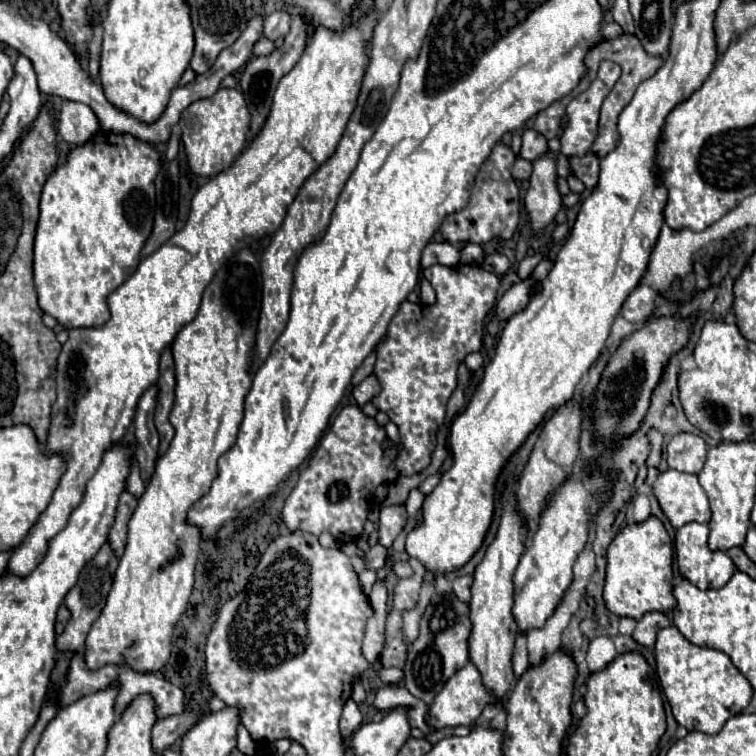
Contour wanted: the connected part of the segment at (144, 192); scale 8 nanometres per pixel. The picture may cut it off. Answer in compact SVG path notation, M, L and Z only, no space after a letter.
M97 133L91 141L85 145L73 149L67 157L67 161L55 169L55 173L47 179L43 193L41 193L41 215L39 215L39 225L37 225L37 237L35 237L35 289L39 295L39 307L43 313L51 315L57 319L59 325L65 329L81 329L81 327L101 327L109 321L109 307L107 299L109 295L137 269L141 261L141 249L145 241L151 235L153 229L153 211L155 211L155 177L159 171L159 153L143 141L137 141L131 135L115 135L115 133Z

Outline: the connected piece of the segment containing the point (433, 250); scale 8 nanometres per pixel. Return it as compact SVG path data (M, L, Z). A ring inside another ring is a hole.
M441 241L441 243L429 243L425 249L423 249L423 257L421 257L421 267L427 269L431 265L457 265L459 263L459 249L453 247L451 243L447 241Z

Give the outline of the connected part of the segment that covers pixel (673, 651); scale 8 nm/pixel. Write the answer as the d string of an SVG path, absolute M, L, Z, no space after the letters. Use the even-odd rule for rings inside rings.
M675 625L665 627L657 633L655 659L657 659L657 675L663 693L671 705L671 711L677 723L687 727L689 731L693 729L703 733L721 731L725 721L741 713L753 697L751 683L723 651L697 647L689 643Z

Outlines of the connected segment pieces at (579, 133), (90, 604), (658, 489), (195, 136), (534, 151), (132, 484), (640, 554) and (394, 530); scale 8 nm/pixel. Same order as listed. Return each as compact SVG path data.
M601 61L599 73L597 73L595 81L591 83L591 87L587 91L583 91L581 95L573 97L571 103L567 105L569 127L561 135L561 153L565 157L583 157L591 149L591 145L593 145L593 141L597 139L597 133L599 133L599 129L597 129L599 107L601 107L603 99L609 95L609 91L613 89L613 85L617 83L619 75L621 75L621 67L617 63L613 63L613 61Z
M109 541L99 549L99 553L83 567L81 575L79 575L79 581L75 583L75 587L65 595L65 605L67 609L71 611L71 619L63 631L63 635L57 637L57 649L59 651L83 651L85 647L85 637L91 629L91 625L95 623L95 619L99 617L103 605L105 605L105 599L111 591L111 585L113 585L113 575L117 571L117 565L119 565L119 557L115 555L115 551L111 549Z
M667 469L657 477L653 491L663 513L669 517L675 529L691 521L709 523L711 509L697 475Z
M221 87L213 97L199 99L191 103L179 121L181 127L181 141L189 159L189 167L193 173L201 177L215 177L221 171L229 169L229 165L241 155L247 147L251 115L245 103L245 97L239 89L225 89Z
M527 129L523 133L523 145L521 145L519 155L527 161L535 161L545 151L547 151L547 139L541 133L537 133L535 129Z
M133 459L131 473L129 473L129 477L127 477L127 491L131 491L131 493L137 495L137 497L145 491L145 483L143 483L143 479L141 479L141 471L139 471L139 465L137 465L135 459Z
M651 515L643 523L627 525L611 541L607 549L607 579L603 587L603 599L611 613L641 619L649 611L671 611L675 607L671 579L673 543L657 517Z
M403 503L391 505L391 507L383 507L381 509L381 519L379 519L379 543L385 547L391 547L395 537L401 533L401 529L405 527L405 519L407 519L407 511Z

